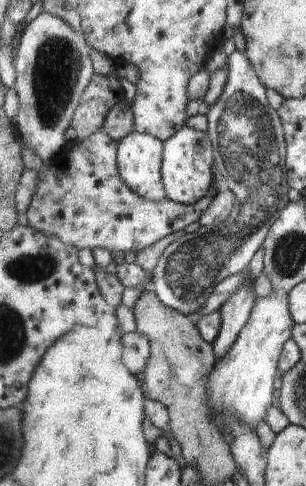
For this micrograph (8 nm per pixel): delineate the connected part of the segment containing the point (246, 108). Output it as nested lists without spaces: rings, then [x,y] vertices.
[[[234,51],[228,56],[226,67],[228,79],[221,96],[210,106],[208,118],[209,136],[216,138],[216,165],[219,176],[227,181],[227,188],[238,196],[231,214],[217,227],[201,225],[192,233],[177,237],[159,257],[157,266],[151,274],[151,288],[157,298],[177,312],[196,317],[207,297],[213,292],[214,285],[228,276],[247,270],[251,258],[264,243],[269,227],[276,222],[288,200],[288,182],[284,177],[285,166],[285,129],[279,113],[270,106],[267,89],[261,84],[246,54]]]

